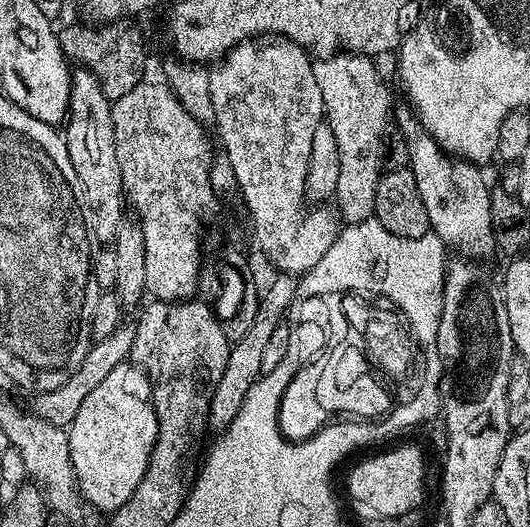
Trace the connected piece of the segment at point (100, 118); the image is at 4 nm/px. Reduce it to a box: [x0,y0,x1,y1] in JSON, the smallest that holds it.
[62,67,126,243]

